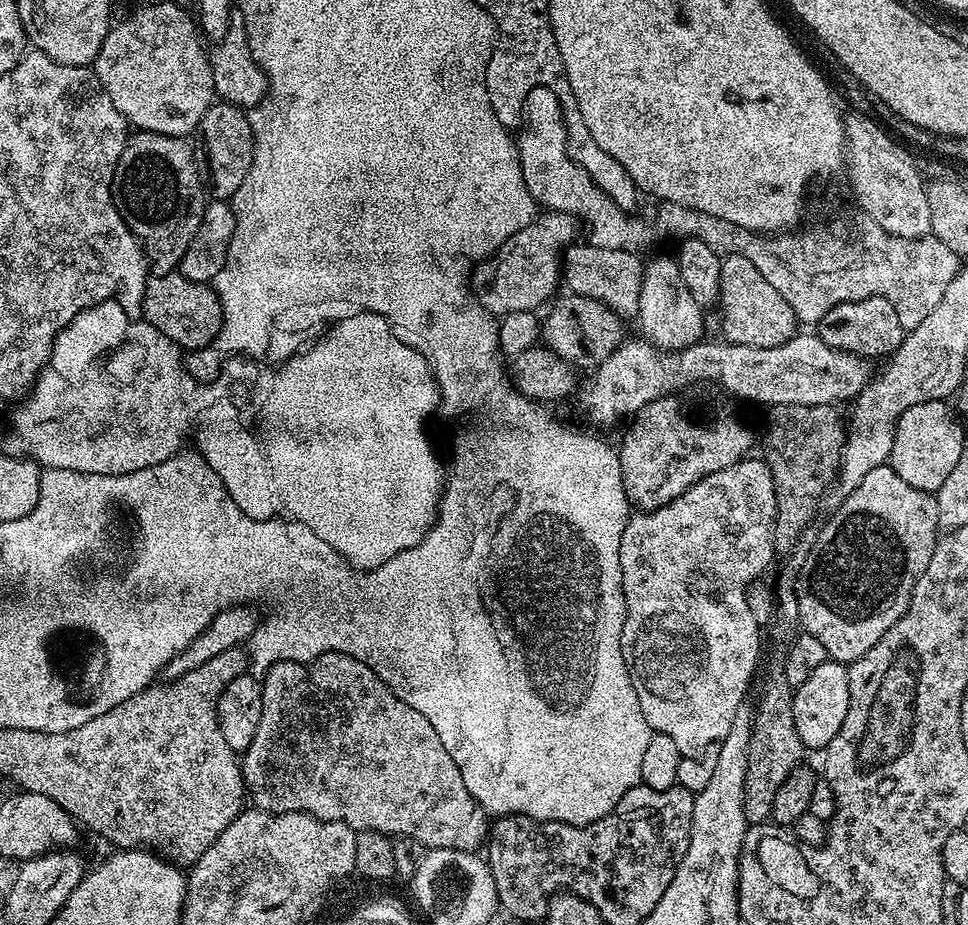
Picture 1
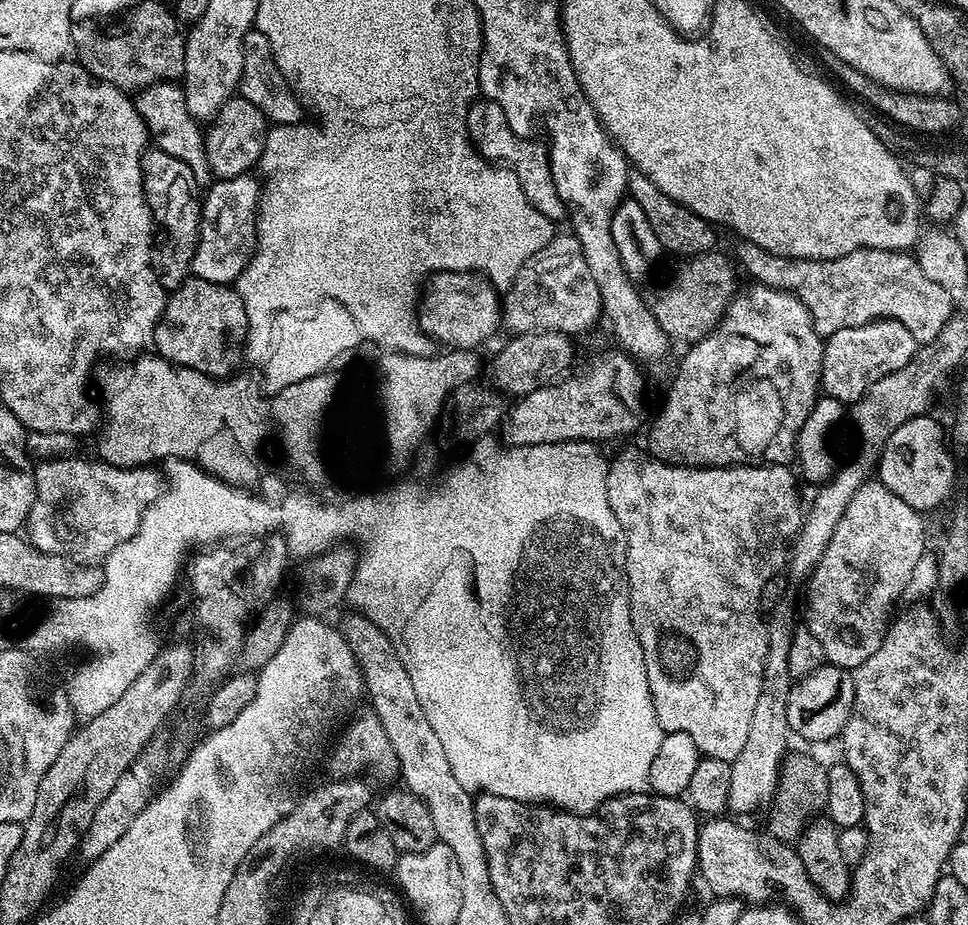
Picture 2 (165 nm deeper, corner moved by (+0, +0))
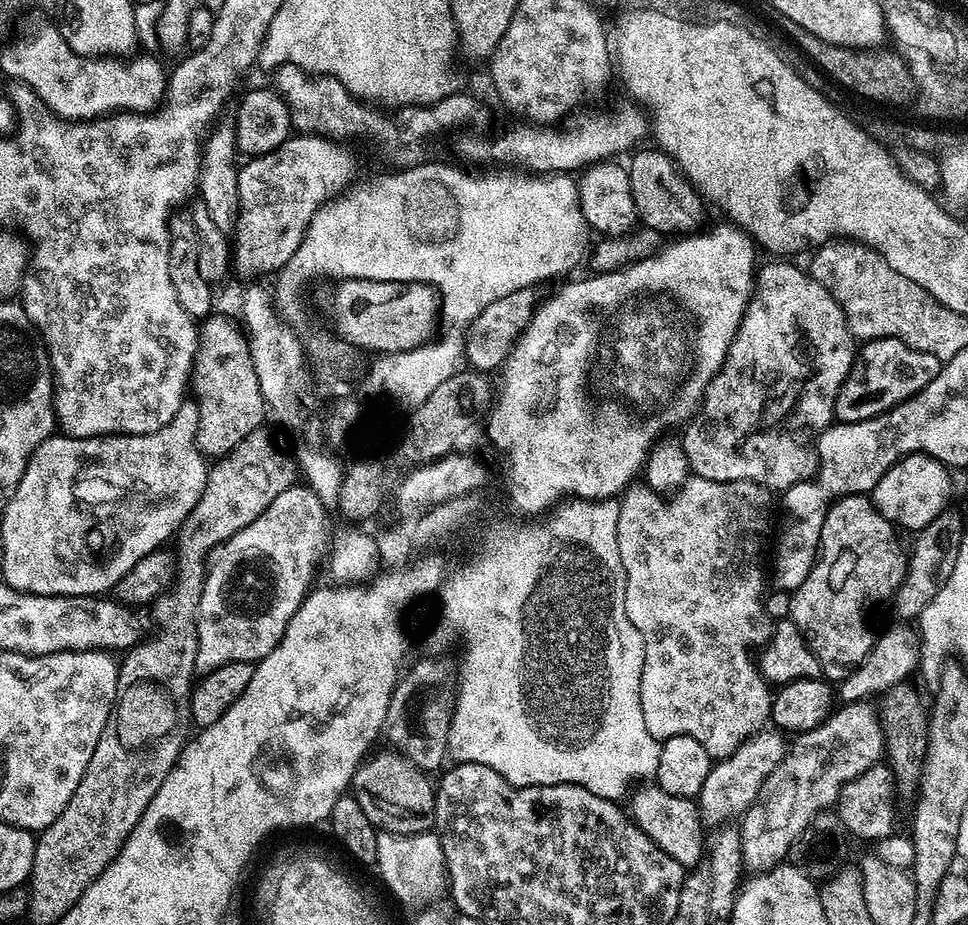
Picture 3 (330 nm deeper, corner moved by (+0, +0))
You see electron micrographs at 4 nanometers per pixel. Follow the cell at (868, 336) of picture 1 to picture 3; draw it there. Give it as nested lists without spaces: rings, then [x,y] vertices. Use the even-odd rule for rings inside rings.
[[[889,336],[865,340],[859,345],[848,371],[834,397],[837,421],[870,419],[899,405],[901,400],[915,397],[940,372],[941,360],[934,354],[914,350],[906,342]]]

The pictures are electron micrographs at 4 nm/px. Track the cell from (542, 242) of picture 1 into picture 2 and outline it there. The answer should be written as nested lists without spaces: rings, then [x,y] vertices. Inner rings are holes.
[[[438,272],[435,273],[427,281],[426,284],[426,291],[423,293],[422,296],[422,316],[424,312],[424,324],[422,320],[422,328],[425,333],[430,334],[432,332],[431,339],[433,341],[436,340],[449,340],[450,343],[452,343],[451,347],[456,350],[472,350],[475,349],[477,346],[475,344],[480,344],[483,342],[483,340],[488,340],[491,338],[492,335],[496,332],[496,327],[499,329],[502,324],[502,300],[501,297],[498,295],[497,289],[494,287],[491,280],[485,278],[483,275],[477,274],[475,272]]]

